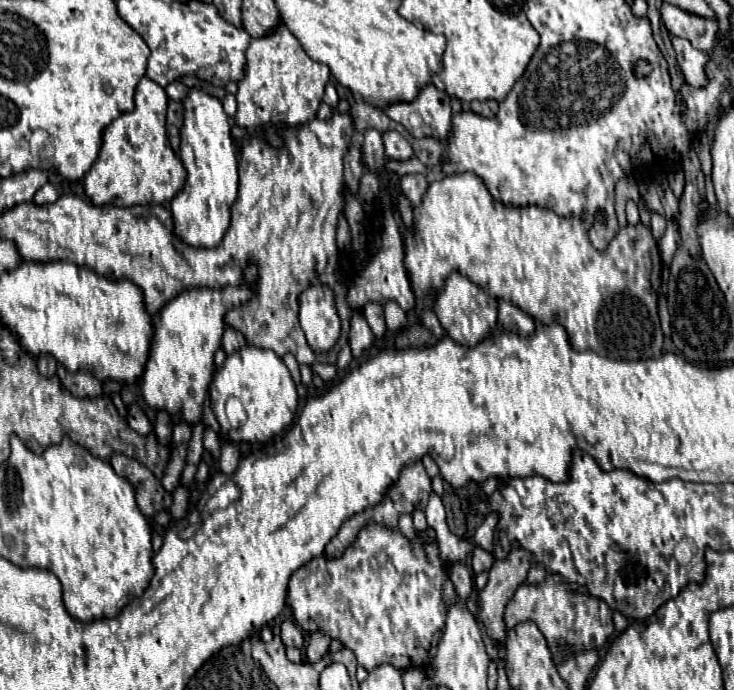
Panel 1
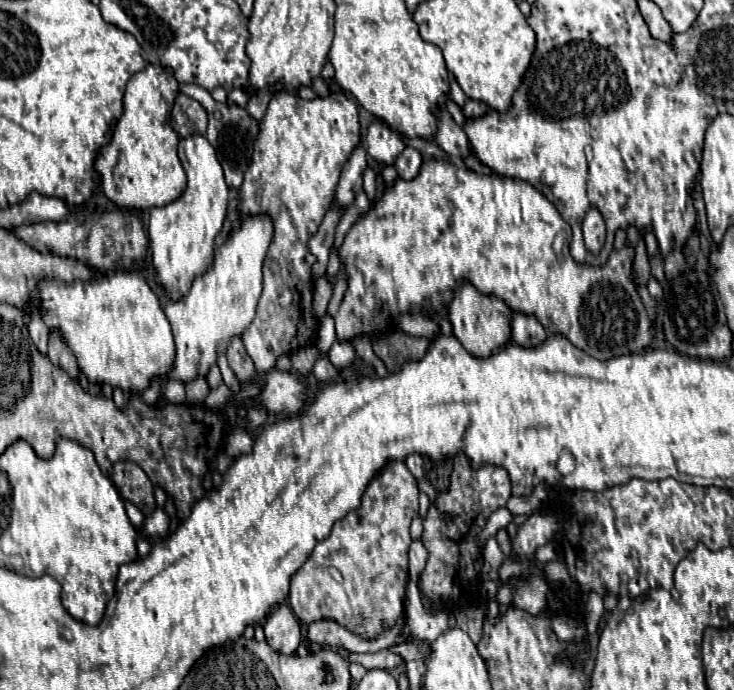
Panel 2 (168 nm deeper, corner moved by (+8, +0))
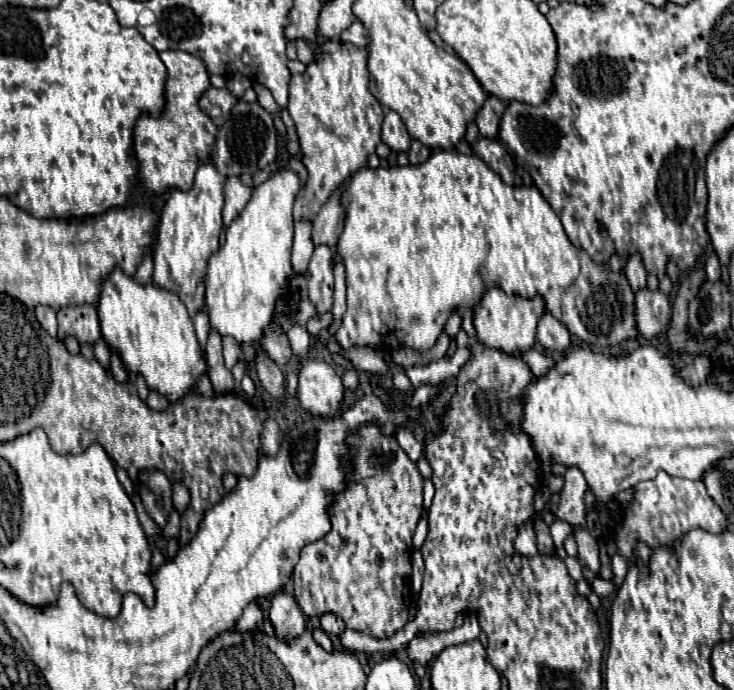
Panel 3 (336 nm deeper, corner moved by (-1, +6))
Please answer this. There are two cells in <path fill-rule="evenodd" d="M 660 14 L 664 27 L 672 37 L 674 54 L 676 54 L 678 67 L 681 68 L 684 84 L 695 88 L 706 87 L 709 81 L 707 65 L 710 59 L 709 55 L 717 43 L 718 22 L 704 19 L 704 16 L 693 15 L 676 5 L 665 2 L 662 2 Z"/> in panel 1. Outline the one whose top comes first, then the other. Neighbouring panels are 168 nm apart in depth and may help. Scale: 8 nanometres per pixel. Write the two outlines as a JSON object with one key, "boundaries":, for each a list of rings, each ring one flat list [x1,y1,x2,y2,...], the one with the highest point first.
{"boundaries":[[[662,2,661,20,672,38,687,39,691,46,710,55,715,47,718,22,693,15,676,5]],[[672,38,674,54,678,67,684,77,684,84,690,87,703,88,708,84,707,65,710,56,691,46,687,39]]]}

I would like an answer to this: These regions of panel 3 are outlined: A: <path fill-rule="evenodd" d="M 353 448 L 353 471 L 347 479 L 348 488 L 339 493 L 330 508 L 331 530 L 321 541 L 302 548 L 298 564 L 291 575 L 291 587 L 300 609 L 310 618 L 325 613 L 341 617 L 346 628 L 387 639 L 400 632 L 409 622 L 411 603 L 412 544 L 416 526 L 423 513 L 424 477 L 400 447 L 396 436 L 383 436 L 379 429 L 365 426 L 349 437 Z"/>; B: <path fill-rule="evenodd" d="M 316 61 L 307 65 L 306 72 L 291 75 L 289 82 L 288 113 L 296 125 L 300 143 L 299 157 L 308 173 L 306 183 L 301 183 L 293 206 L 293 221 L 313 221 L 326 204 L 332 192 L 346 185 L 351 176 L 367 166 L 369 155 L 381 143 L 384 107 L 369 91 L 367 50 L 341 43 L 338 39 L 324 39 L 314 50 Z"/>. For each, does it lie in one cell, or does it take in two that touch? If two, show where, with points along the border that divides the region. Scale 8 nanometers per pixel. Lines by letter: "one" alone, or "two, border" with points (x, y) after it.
A: one
B: one

